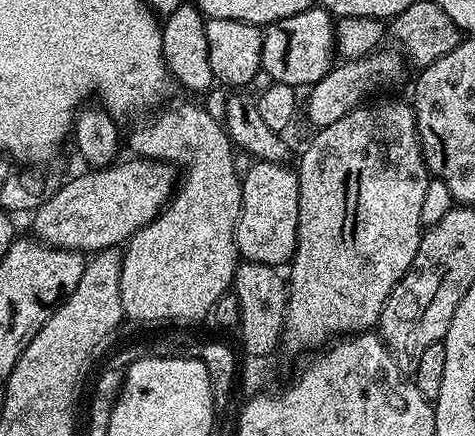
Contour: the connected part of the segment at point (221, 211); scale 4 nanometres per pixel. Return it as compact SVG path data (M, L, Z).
M179 103L176 107L171 107L168 111L163 111L160 115L152 117L148 123L143 123L140 127L135 127L131 131L131 136L126 136L125 143L132 147L134 154L141 159L162 159L172 165L184 163L187 172L182 172L181 186L171 197L171 202L163 208L162 213L149 225L145 225L131 239L127 240L122 248L123 264L121 265L121 305L124 316L128 320L136 319L139 323L163 323L166 319L203 319L212 314L221 296L228 294L232 290L235 281L235 268L241 262L239 251L235 247L235 226L241 213L241 201L243 200L243 184L241 182L241 171L235 168L235 159L231 156L233 144L231 137L227 133L226 126L220 120L209 117L206 106L195 103Z

